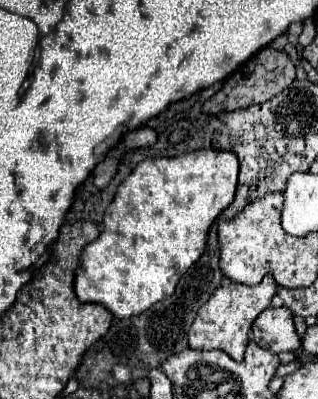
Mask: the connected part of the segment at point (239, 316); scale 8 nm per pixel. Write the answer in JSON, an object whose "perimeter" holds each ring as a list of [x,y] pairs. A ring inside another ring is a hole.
{"perimeter":[[[266,274],[264,280],[258,286],[246,286],[246,284],[236,284],[236,282],[226,282],[214,290],[210,300],[198,310],[198,316],[188,332],[188,342],[190,348],[198,350],[224,350],[228,352],[234,360],[244,358],[244,348],[248,344],[248,334],[252,328],[252,322],[258,318],[260,312],[264,312],[270,306],[270,300],[276,294],[278,284],[274,282],[272,274]]]}

